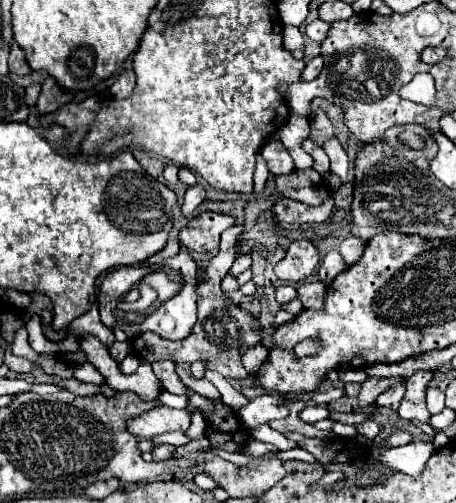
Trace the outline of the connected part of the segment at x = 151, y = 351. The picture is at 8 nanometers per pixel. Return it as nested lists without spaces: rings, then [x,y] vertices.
[[[234,225],[231,229],[221,233],[221,245],[219,253],[209,261],[207,265],[207,279],[205,283],[199,283],[199,317],[191,331],[191,335],[183,341],[163,341],[157,333],[143,333],[141,337],[135,337],[131,341],[133,351],[147,361],[161,361],[169,359],[173,363],[193,363],[203,361],[207,369],[221,373],[225,379],[245,379],[247,371],[241,365],[241,355],[249,349],[261,343],[261,323],[245,309],[237,307],[227,295],[221,293],[221,281],[231,269],[235,261],[235,241],[243,233],[244,225]]]

